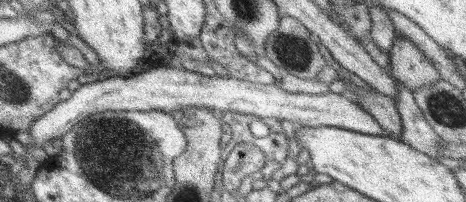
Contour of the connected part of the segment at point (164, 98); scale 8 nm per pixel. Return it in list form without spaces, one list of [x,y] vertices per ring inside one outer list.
[[[158,66],[138,75],[97,77],[94,83],[80,85],[70,95],[70,99],[60,101],[31,124],[28,133],[32,143],[29,147],[44,148],[54,139],[61,139],[72,127],[90,115],[108,111],[160,111],[171,114],[188,107],[208,109],[214,113],[220,111],[250,115],[260,121],[269,118],[278,122],[291,121],[297,127],[336,127],[365,135],[387,137],[387,133],[382,130],[376,119],[344,94],[330,91],[320,95],[288,93],[279,87],[278,83],[258,85],[228,76],[205,77],[182,67],[176,69]]]

